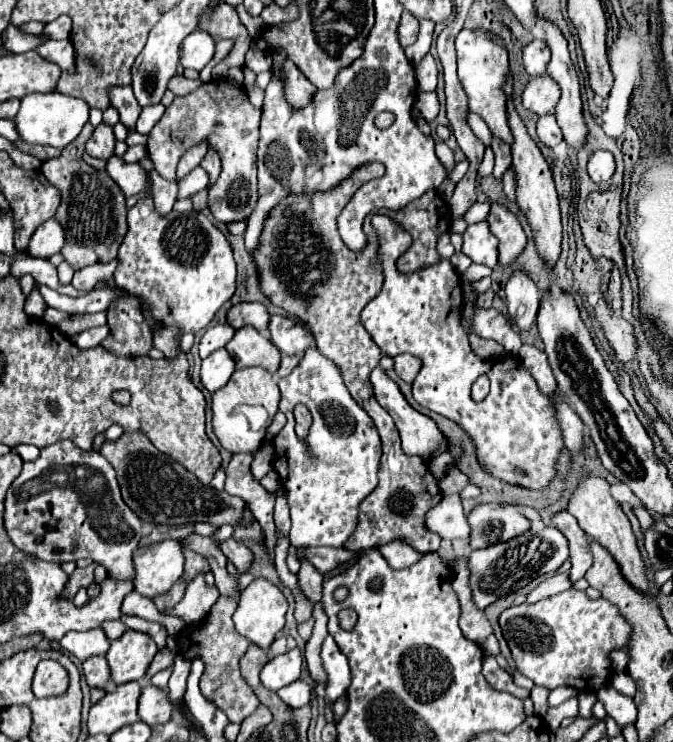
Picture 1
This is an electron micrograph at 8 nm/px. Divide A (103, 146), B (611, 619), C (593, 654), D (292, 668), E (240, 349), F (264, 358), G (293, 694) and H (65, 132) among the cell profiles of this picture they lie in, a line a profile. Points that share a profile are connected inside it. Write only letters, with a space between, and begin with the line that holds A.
A
B C
D
E F
G
H

